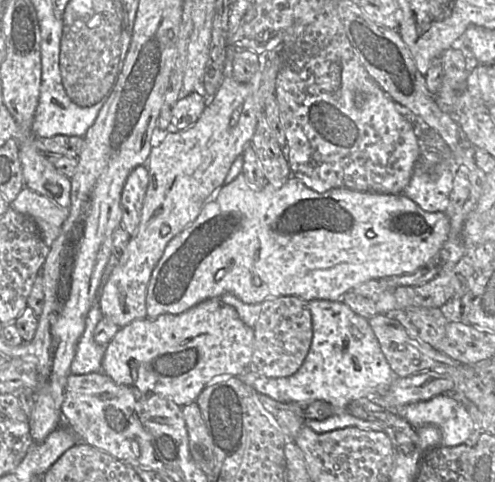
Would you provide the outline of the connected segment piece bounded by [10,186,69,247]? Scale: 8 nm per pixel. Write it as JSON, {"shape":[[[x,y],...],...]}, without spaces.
{"shape":[[[25,186],[10,204],[16,211],[29,216],[37,224],[49,247],[58,237],[69,208],[63,208],[47,197]]]}

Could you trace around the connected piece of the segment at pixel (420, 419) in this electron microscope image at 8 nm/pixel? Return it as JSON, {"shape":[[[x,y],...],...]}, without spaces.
{"shape":[[[449,394],[407,405],[382,407],[405,419],[415,429],[424,425],[437,426],[442,435],[441,443],[445,446],[465,444],[478,430],[466,407]]]}

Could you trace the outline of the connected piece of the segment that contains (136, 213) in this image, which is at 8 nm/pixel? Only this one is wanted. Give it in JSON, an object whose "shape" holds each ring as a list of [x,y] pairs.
{"shape":[[[138,166],[131,171],[124,184],[121,194],[121,223],[130,236],[138,229],[148,183],[147,169],[145,166]]]}

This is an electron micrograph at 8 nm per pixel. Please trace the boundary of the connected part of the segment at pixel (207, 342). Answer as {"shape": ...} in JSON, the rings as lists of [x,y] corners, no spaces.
{"shape":[[[220,297],[207,299],[180,314],[161,314],[157,318],[136,319],[126,326],[120,327],[113,339],[105,345],[105,354],[102,360],[101,372],[119,384],[129,385],[144,393],[155,393],[171,399],[183,407],[195,402],[201,391],[211,382],[221,379],[222,376],[240,376],[250,367],[254,346],[254,330],[247,326],[239,317],[237,311],[221,301]]]}

